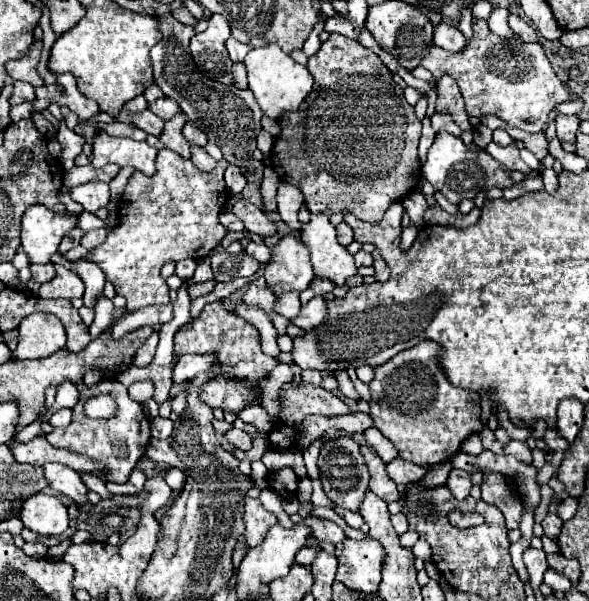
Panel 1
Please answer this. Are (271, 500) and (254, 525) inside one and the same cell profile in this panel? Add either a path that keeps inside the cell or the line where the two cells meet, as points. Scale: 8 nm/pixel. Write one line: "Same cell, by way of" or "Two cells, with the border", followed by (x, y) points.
Two cells, with the border (259, 497), (261, 499), (261, 502), (263, 503), (263, 506), (269, 512), (275, 514), (278, 523)

